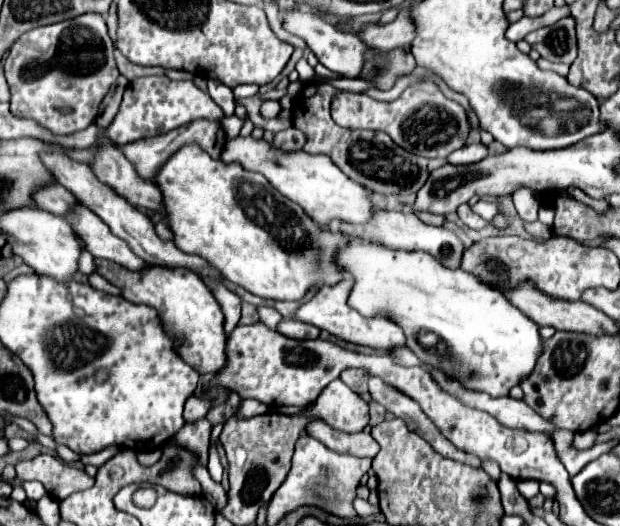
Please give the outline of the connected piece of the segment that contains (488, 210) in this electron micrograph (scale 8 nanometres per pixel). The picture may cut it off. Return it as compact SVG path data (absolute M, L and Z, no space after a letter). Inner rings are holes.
M480 200L478 204L472 206L472 210L478 212L484 220L490 222L496 214L500 214L500 202L496 202L496 200L494 200L494 202L490 202L490 200Z

